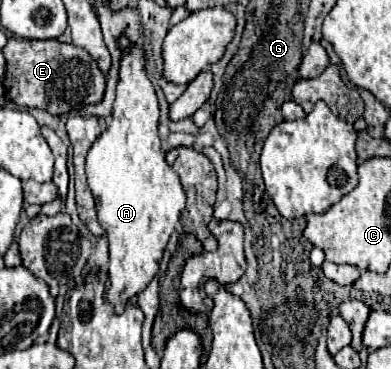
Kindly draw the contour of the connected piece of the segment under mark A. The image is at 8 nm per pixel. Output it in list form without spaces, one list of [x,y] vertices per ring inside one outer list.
[[[125,38],[119,40],[119,46],[125,50],[121,60],[119,84],[117,84],[117,98],[113,104],[113,116],[109,128],[95,140],[87,154],[87,182],[95,198],[97,218],[103,226],[107,240],[109,240],[109,290],[107,300],[113,304],[115,312],[121,314],[125,304],[145,290],[149,280],[155,278],[159,272],[159,262],[169,242],[169,236],[175,230],[181,210],[185,208],[185,192],[181,188],[179,176],[173,168],[165,162],[165,154],[161,150],[161,140],[157,134],[157,120],[159,120],[159,104],[155,96],[155,88],[145,74],[145,58],[143,52],[127,42]]]

